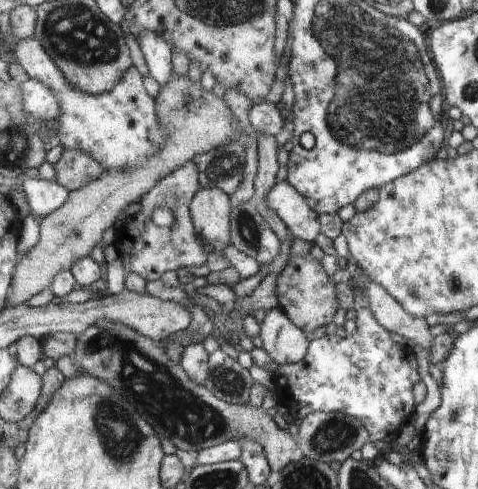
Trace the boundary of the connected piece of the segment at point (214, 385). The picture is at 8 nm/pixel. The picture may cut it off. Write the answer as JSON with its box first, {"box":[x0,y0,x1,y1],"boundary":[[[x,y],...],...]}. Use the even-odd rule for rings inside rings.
{"box":[204,348,253,404],"boundary":[[[220,348],[209,354],[208,372],[204,386],[220,400],[228,404],[247,404],[249,392],[253,384],[248,369],[242,367],[236,359],[228,356]]]}

